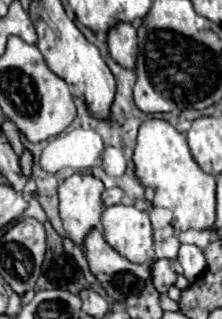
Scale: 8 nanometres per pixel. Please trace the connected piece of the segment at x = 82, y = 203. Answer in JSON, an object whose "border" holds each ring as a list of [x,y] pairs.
{"border":[[[72,174],[58,188],[66,236],[80,248],[84,248],[84,238],[90,230],[100,228],[104,210],[102,192],[104,184],[90,174]]]}

